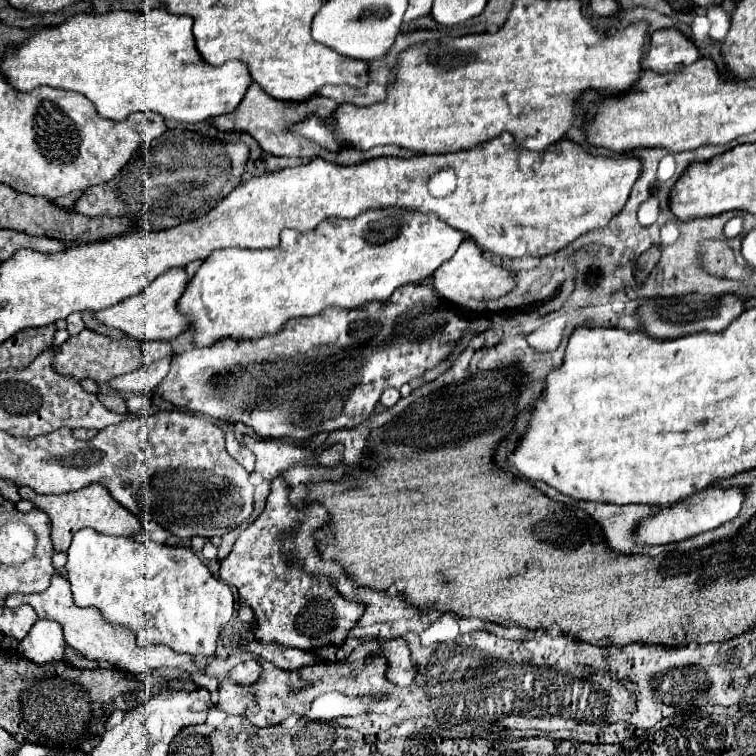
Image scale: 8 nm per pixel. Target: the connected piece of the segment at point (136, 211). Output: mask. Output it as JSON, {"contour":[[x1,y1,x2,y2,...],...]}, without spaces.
{"contour":[[185,128,167,130,161,138,143,144,117,178,85,190,85,194,75,204,75,212,87,216,139,216,143,222,135,222,135,228,149,228,149,230,179,226,185,220,203,216,205,210,211,210,211,206,215,206,217,200,225,198,231,188,239,186,247,158,249,158,249,146,243,142,227,144,217,138,209,138]]}

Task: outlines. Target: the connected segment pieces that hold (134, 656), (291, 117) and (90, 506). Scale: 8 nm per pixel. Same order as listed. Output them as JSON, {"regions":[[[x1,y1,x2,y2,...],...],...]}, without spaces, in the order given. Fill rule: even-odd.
{"regions":[[[55,574,51,578,49,588,45,592,41,592,41,594,11,594,5,600,7,608,17,608,21,604,31,604,39,618,55,618,63,626,67,644,71,648,75,648,77,652,81,652,89,660,105,660,105,662,117,666,119,670,127,670,131,674,135,674,135,676,137,674,149,674,151,670,157,670,157,668,181,668,187,674,191,674,191,678,193,678,193,682,197,686,207,688,209,692,217,692,217,688,219,688,219,680,209,676,209,674,205,674,205,670,195,664,195,658,191,654,173,652,167,646,139,648,135,644,135,634,127,634,127,630,119,630,119,626,107,626,97,610,75,606,73,598,71,598,69,582,67,582,65,576]],[[251,84,251,90,247,90,243,102,229,114,223,114,215,120,211,120,211,124,219,130,237,130,237,132,247,132,251,134,259,146,273,154,273,156,325,156,341,166,349,166,349,164,359,164,359,162,365,162,369,158,377,158,377,156,401,156,401,158,411,158,415,156,413,150,403,150,403,148,397,148,397,146,385,146,381,148,381,154,367,154,367,152,361,152,361,150,353,150,353,148,343,148,339,152,327,152,323,150,321,146,317,146,315,142,303,138,303,136,295,136,293,132,289,132,291,126,295,126,299,120,305,120,307,116,317,116,325,122,331,120,331,114,337,110,337,102,331,100,331,98,323,98,323,96,315,96,315,98,309,98,307,102,279,102,275,98,271,98,269,94,265,94,261,90,259,84]],[[97,484,85,486,71,494,61,494,61,496,41,496,27,488,19,488,19,494,23,500,33,502,37,508,41,508,49,514,49,518,53,522,51,538,53,538,55,552,65,552,73,534,81,528,93,528,101,534,113,534,113,536,125,536,125,538,131,538,141,530,141,522,127,508,119,506,119,502,115,502,111,498,111,494,107,494,107,490,103,490,103,486,97,486]]]}

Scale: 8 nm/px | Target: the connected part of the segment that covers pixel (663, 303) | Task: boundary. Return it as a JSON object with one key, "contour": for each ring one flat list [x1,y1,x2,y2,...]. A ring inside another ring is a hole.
{"contour":[[687,294,679,298,655,298,643,304,637,314,643,318,641,330,657,336,657,338,677,338,687,336,703,330,717,332,721,328,727,328,743,310,747,300,727,294,727,296,703,296,703,294]]}

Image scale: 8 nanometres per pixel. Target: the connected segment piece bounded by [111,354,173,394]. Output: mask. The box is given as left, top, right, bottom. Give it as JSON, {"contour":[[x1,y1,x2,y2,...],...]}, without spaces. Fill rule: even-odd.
{"contour":[[169,354,167,358,161,358,157,362,151,362,149,366,141,366,139,370,133,370,133,372,129,372,125,376,113,378,111,386,117,392,145,392,145,394,149,394,167,376,171,358,173,358,173,354]]}

